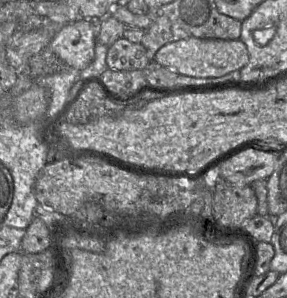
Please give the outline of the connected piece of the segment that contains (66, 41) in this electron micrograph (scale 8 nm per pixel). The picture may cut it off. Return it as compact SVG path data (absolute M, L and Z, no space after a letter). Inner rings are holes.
M84 19L64 24L51 40L51 50L65 65L84 70L95 57L99 22L99 19Z

